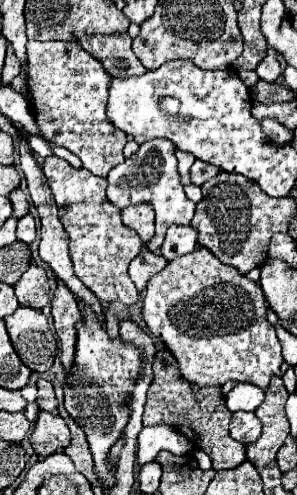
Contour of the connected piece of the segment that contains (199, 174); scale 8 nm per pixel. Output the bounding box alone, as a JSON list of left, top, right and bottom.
[190,160,214,186]

